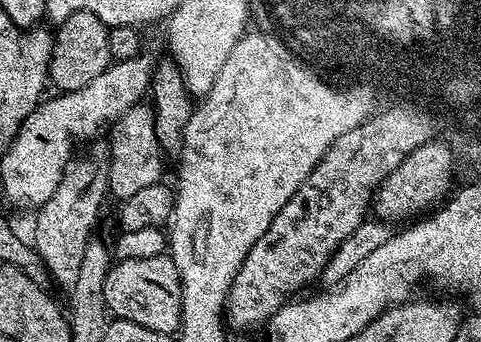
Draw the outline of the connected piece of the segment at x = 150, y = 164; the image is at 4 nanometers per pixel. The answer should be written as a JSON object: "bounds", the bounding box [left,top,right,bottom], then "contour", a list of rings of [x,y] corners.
{"bounds":[108,102,164,201],"contour":[[[144,102],[134,104],[111,125],[108,184],[117,201],[127,200],[139,190],[159,183],[164,166],[164,153],[156,138],[154,109]]]}

